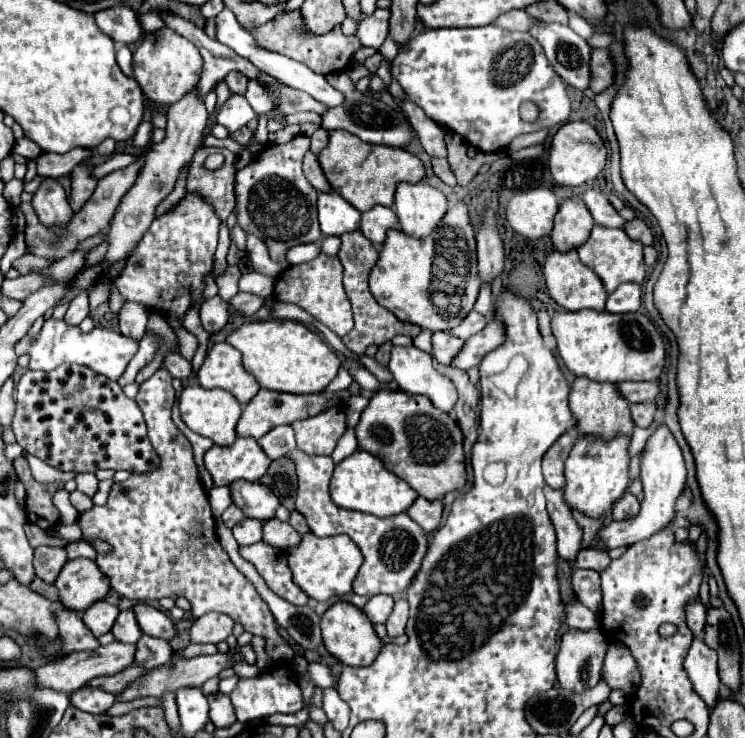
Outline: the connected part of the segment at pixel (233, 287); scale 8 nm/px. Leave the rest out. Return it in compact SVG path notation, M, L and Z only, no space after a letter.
M228 265L226 271L222 275L216 277L216 285L218 285L218 297L222 301L230 301L236 293L238 293L238 279L240 279L240 269L238 265Z

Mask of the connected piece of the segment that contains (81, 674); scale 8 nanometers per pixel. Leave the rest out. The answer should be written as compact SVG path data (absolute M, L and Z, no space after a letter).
M114 641L110 645L102 645L96 651L86 651L86 653L72 653L62 657L60 661L52 661L46 663L42 667L34 669L34 681L36 687L46 687L46 689L54 689L54 691L62 691L62 693L72 693L76 689L80 689L84 683L88 683L90 679L98 677L98 675L114 675L118 671L122 671L124 667L128 667L130 663L134 663L134 645L126 645L120 641Z

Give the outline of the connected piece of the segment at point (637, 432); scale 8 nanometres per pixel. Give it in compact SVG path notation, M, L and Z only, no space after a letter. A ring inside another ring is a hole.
M652 424L650 427L646 427L646 429L634 427L634 433L632 433L632 443L630 443L630 455L636 455L636 453L640 453L640 449L644 449L646 439L655 432L657 427L658 424Z

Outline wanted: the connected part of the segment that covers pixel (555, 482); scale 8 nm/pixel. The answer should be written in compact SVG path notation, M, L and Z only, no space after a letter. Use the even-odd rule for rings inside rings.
M564 433L544 455L542 459L542 469L544 469L544 479L546 485L552 489L562 489L566 485L564 477L564 459L568 457L570 449L574 445L574 439L570 433Z

